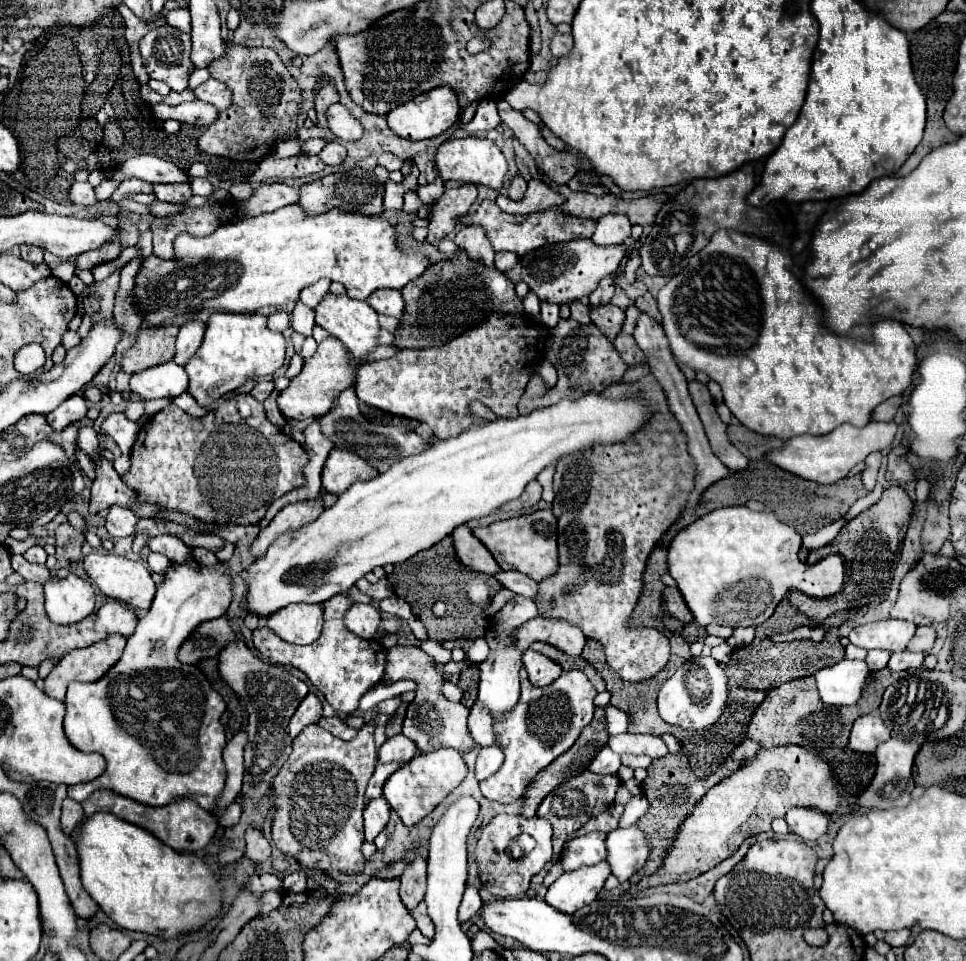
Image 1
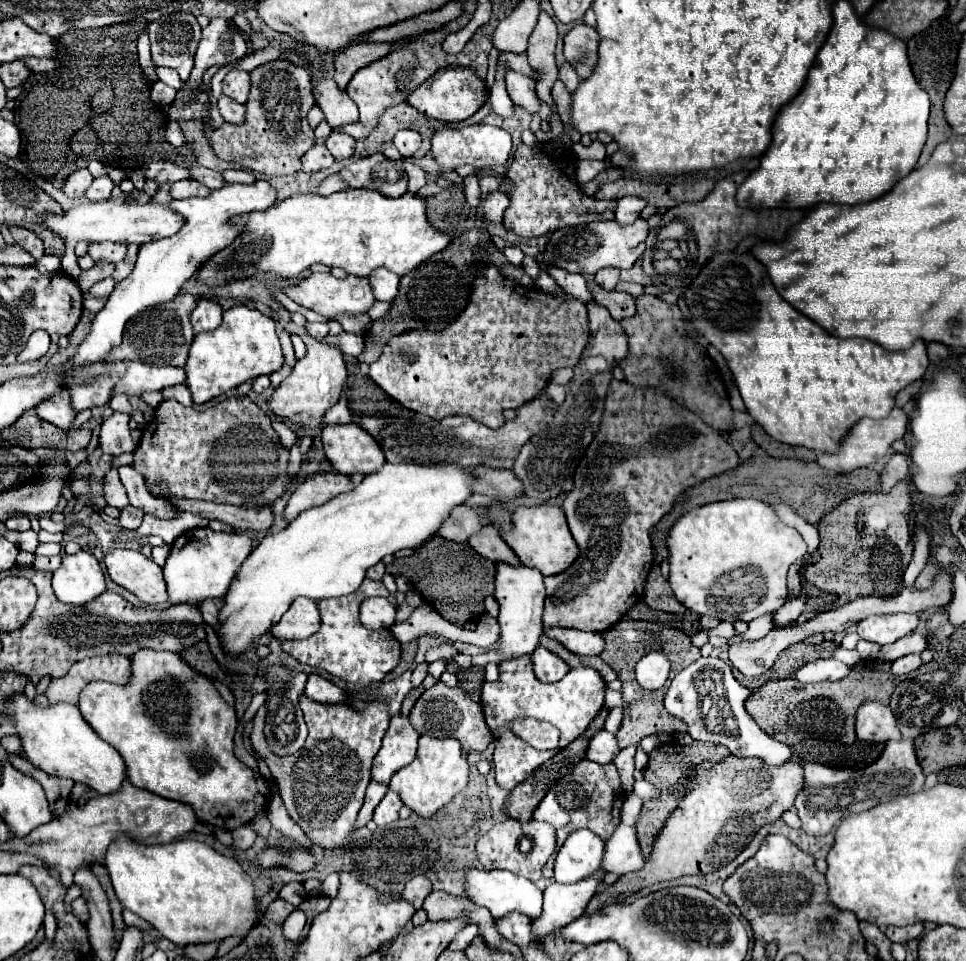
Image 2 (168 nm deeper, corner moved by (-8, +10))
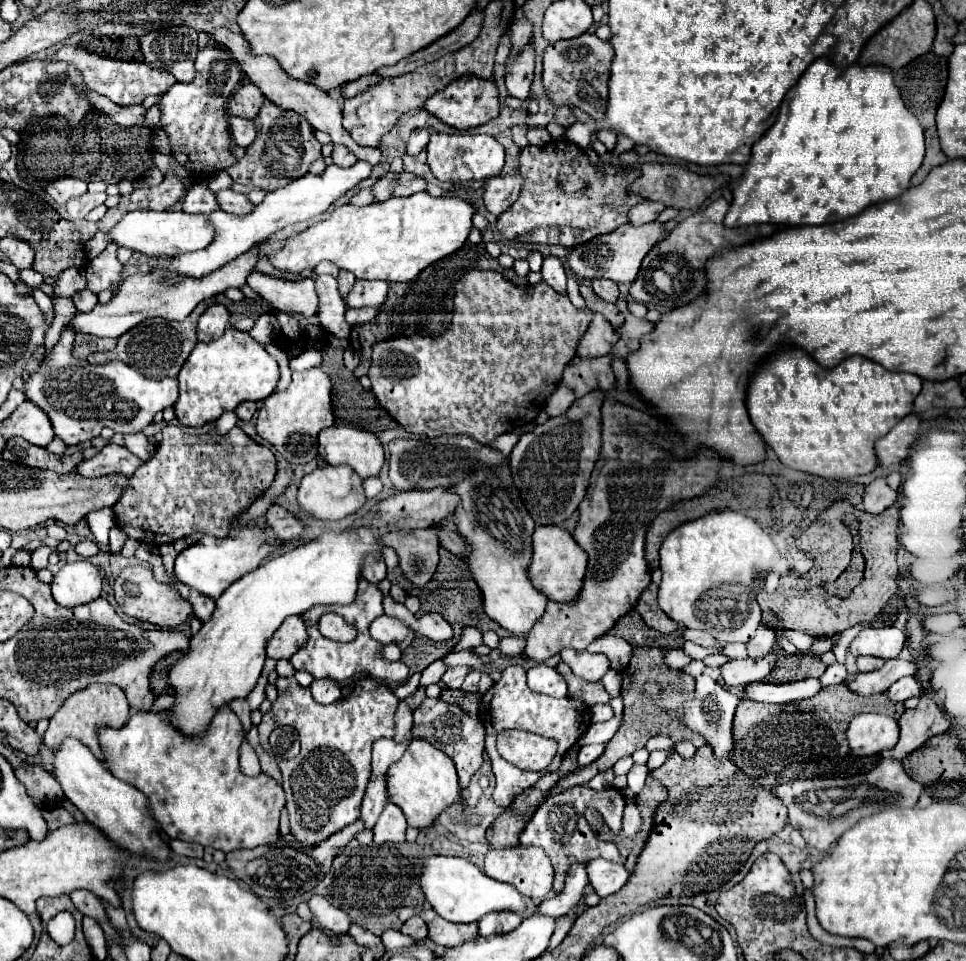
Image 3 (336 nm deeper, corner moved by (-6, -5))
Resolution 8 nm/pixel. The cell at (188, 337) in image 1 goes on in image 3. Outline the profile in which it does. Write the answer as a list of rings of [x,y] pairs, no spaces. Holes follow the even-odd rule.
[[[211,305],[207,311],[199,317],[197,327],[197,339],[199,341],[213,341],[223,335],[223,331],[229,327],[229,311],[225,305]]]

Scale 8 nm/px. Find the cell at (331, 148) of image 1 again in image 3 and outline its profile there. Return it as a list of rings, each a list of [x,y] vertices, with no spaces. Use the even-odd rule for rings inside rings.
[[[335,145],[331,157],[333,157],[333,163],[339,167],[351,167],[357,161],[357,157],[345,145]]]

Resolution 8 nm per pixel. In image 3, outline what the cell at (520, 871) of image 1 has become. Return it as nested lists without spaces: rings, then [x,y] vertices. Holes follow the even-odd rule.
[[[515,845],[507,849],[491,849],[485,855],[485,875],[501,883],[513,885],[521,895],[527,895],[531,899],[545,899],[553,883],[553,867],[545,851],[539,847],[523,847],[523,845]]]

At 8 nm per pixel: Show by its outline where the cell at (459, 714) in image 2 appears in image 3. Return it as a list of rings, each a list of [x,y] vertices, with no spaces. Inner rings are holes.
[[[425,699],[415,711],[413,711],[413,735],[423,737],[429,743],[433,743],[437,749],[447,753],[455,767],[457,775],[461,779],[461,789],[467,789],[471,777],[479,771],[483,763],[483,739],[485,739],[485,727],[479,719],[471,719],[461,707],[449,705],[441,699]]]

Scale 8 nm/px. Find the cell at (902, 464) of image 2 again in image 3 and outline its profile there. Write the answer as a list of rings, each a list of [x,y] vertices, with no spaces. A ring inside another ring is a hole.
[[[881,477],[881,479],[875,479],[873,483],[869,483],[865,487],[865,493],[863,493],[863,511],[867,513],[883,513],[885,509],[889,509],[897,499],[897,491],[893,491],[887,481]]]

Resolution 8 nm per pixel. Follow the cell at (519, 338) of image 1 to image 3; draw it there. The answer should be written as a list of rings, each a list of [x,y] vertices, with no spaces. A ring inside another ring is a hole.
[[[469,271],[457,281],[455,283],[455,299],[453,299],[453,315],[455,317],[453,317],[449,329],[439,337],[423,337],[423,335],[395,337],[395,339],[387,339],[387,341],[381,341],[381,343],[373,345],[371,369],[369,369],[369,379],[373,383],[371,389],[377,397],[377,401],[389,411],[389,415],[399,425],[403,425],[403,429],[409,431],[409,433],[427,435],[427,437],[457,435],[459,433],[459,435],[475,435],[475,439],[481,441],[481,443],[491,443],[495,437],[511,431],[515,427],[515,423],[517,423],[517,427],[523,427],[523,425],[535,421],[539,411],[545,407],[547,397],[555,391],[555,385],[563,375],[563,369],[575,357],[577,343],[579,343],[581,335],[589,327],[589,309],[573,307],[573,303],[569,301],[567,295],[557,293],[545,281],[537,283],[537,285],[513,285],[511,281],[507,281],[497,271]]]

